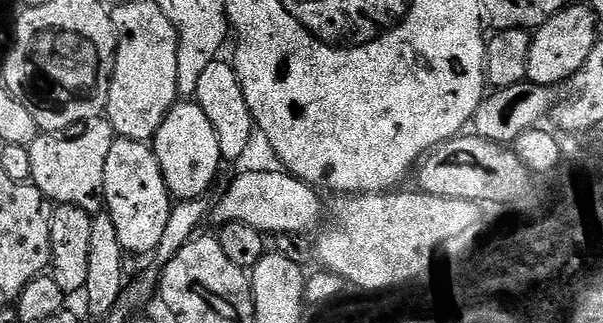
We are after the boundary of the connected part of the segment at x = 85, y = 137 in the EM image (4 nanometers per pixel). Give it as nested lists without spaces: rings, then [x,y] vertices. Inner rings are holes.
[[[99,118],[89,121],[79,132],[82,132],[79,136],[70,136],[74,134],[40,134],[37,136],[29,147],[32,158],[30,180],[44,193],[47,201],[53,202],[55,205],[80,206],[91,214],[97,214],[103,211],[106,199],[104,194],[104,162],[108,162],[108,150],[112,150],[116,139],[114,127],[111,126],[109,120]]]

